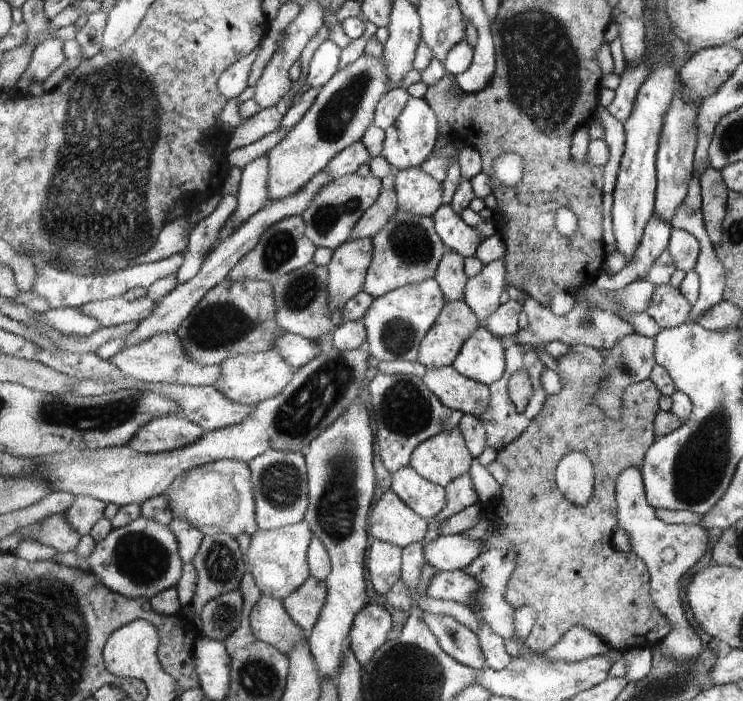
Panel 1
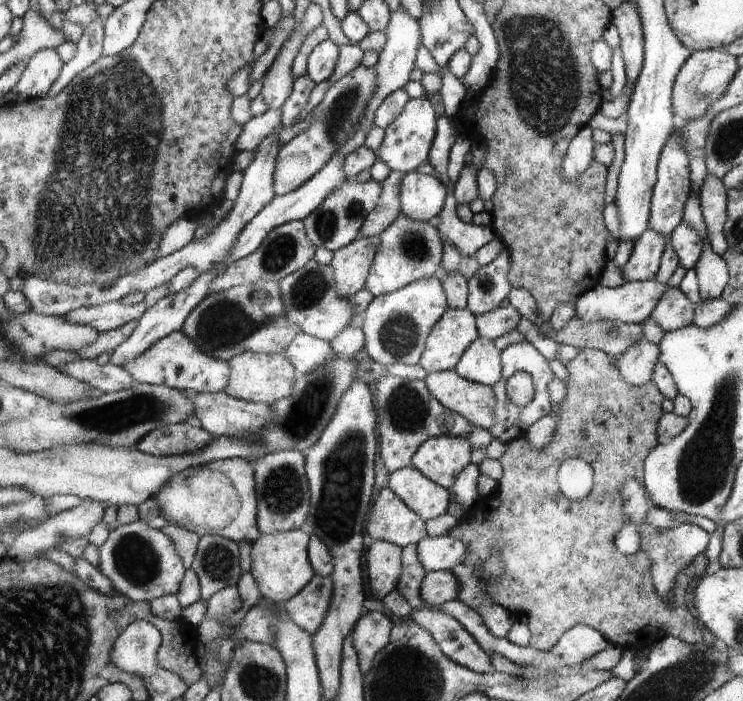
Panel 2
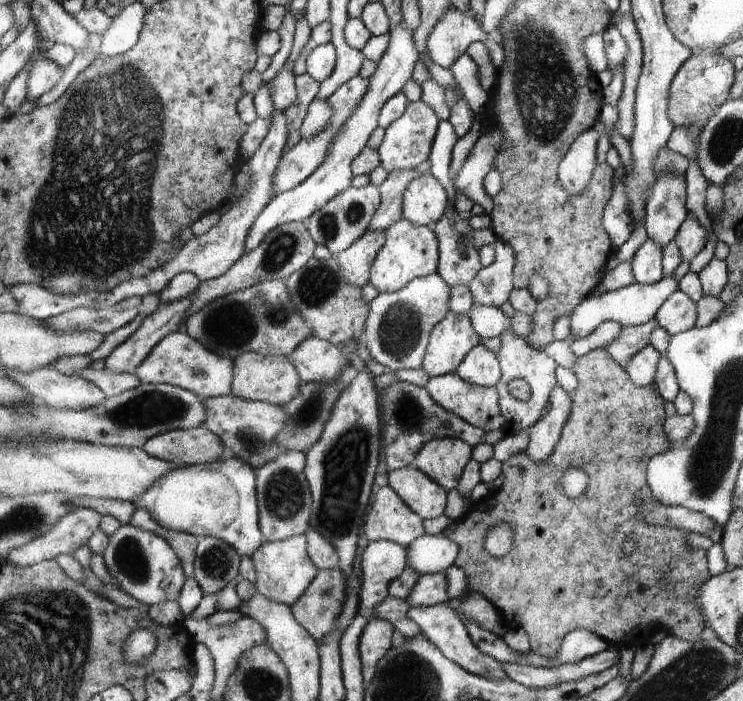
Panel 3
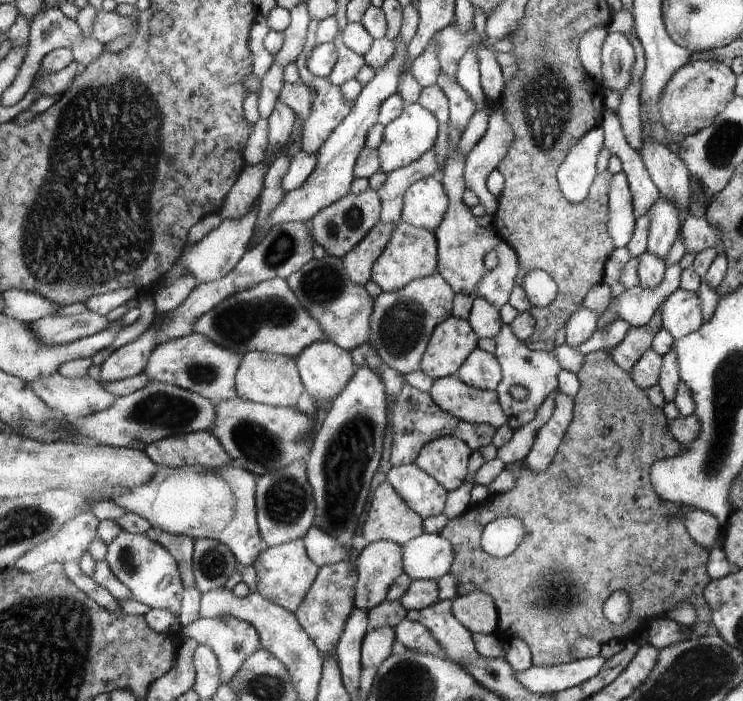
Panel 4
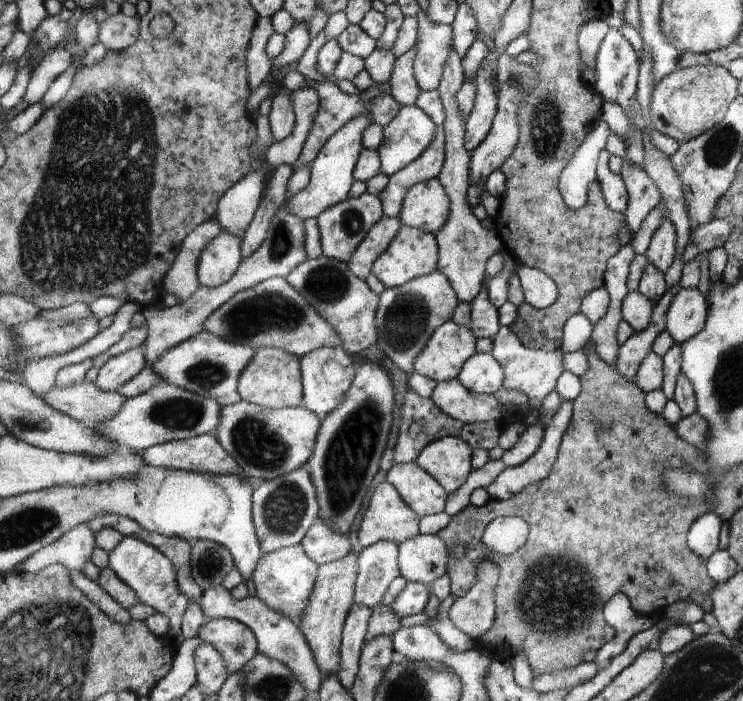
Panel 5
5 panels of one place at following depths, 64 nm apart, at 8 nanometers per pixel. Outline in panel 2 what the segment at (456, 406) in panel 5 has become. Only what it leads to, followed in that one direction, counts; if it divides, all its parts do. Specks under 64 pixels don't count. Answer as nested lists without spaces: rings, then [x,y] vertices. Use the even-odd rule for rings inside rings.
[[[455,369],[429,373],[424,382],[431,394],[433,394],[443,406],[461,414],[473,425],[486,430],[490,430],[490,428],[495,425],[497,416],[494,411],[497,409],[497,396],[494,394],[493,387],[466,380],[462,378]]]

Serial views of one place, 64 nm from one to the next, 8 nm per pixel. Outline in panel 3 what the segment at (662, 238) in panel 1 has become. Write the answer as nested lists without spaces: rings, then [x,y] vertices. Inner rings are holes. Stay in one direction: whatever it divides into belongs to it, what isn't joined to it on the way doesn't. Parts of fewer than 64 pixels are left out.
[[[648,237],[641,245],[632,262],[636,282],[653,285],[664,278],[664,247]]]

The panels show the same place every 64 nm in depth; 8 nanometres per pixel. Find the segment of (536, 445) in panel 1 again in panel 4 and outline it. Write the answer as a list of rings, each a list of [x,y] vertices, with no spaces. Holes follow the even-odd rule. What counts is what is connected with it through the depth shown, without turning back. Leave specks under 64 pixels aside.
[[[597,351],[588,354],[585,357],[585,364],[583,364],[583,368],[581,368],[578,377],[582,385],[579,394],[574,398],[573,422],[569,425],[567,434],[563,438],[564,442],[559,446],[554,459],[555,461],[551,464],[550,468],[539,473],[521,465],[523,462],[513,465],[506,464],[507,470],[511,468],[513,476],[516,476],[516,487],[514,490],[503,494],[503,496],[495,496],[492,500],[488,500],[482,505],[471,506],[461,517],[449,520],[441,532],[441,535],[451,542],[455,550],[456,558],[451,573],[456,575],[459,580],[458,595],[467,595],[479,590],[488,593],[493,598],[498,609],[498,631],[500,637],[502,639],[519,637],[525,640],[525,643],[532,651],[532,665],[543,667],[548,665],[563,665],[564,663],[575,661],[576,659],[571,657],[572,643],[580,637],[590,637],[591,639],[597,640],[601,645],[615,640],[623,641],[624,643],[640,642],[641,638],[636,637],[650,628],[649,622],[652,624],[654,619],[665,619],[669,612],[675,610],[681,603],[691,605],[691,608],[695,611],[695,615],[697,615],[694,623],[683,626],[686,634],[691,634],[687,639],[691,640],[694,636],[692,630],[693,624],[702,623],[703,625],[709,625],[710,623],[710,610],[706,606],[705,598],[703,598],[703,590],[710,582],[709,576],[706,574],[708,551],[697,547],[690,540],[689,532],[686,531],[685,524],[683,524],[685,519],[682,518],[682,512],[686,511],[687,508],[663,499],[655,491],[653,483],[650,480],[650,471],[658,461],[668,457],[677,457],[685,450],[685,447],[679,445],[677,438],[671,434],[669,418],[663,412],[663,408],[657,408],[649,400],[648,390],[643,390],[643,387],[640,387],[634,381],[634,378],[614,361],[611,354],[607,354],[607,351]],[[505,517],[519,518],[524,525],[526,534],[514,554],[506,558],[497,559],[485,552],[482,548],[482,537],[485,528],[491,522]],[[620,591],[625,592],[631,600],[630,618],[624,624],[615,625],[606,618],[604,609],[606,603],[610,601],[610,598],[614,597]]]

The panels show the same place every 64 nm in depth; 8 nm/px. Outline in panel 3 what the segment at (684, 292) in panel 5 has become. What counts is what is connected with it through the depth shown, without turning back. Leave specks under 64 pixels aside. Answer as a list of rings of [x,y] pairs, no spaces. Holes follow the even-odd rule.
[[[677,290],[656,315],[656,322],[669,335],[677,335],[691,329],[697,322],[695,303],[689,296]]]

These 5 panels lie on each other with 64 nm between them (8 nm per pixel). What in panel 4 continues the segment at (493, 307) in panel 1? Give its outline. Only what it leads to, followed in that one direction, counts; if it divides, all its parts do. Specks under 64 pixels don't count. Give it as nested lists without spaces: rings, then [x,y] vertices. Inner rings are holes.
[[[504,241],[495,248],[499,254],[499,264],[495,270],[485,273],[475,292],[499,310],[510,302],[510,296],[519,276],[519,262],[515,250]]]

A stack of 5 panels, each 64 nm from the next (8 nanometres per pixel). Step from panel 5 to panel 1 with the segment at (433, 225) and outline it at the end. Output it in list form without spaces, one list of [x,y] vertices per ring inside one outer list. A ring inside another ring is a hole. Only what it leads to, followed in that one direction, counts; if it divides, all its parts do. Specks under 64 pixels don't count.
[[[420,167],[398,171],[395,189],[398,206],[415,215],[433,217],[445,202],[443,186]]]

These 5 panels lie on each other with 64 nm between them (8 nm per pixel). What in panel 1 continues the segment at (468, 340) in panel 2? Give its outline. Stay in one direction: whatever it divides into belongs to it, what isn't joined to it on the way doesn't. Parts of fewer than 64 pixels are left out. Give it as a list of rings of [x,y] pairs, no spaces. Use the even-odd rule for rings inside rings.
[[[465,300],[448,302],[422,343],[418,362],[428,370],[449,367],[481,324]]]

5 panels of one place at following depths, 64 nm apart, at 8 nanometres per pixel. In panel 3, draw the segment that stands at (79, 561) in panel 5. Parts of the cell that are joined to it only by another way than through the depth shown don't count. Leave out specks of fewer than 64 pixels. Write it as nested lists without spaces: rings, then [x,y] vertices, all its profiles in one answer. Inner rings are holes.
[[[90,507],[73,508],[55,527],[46,534],[33,538],[27,545],[19,546],[10,554],[8,560],[19,567],[29,567],[40,564],[45,560],[55,559],[64,553],[74,554],[77,548],[89,542],[89,538],[99,530],[103,516]]]

